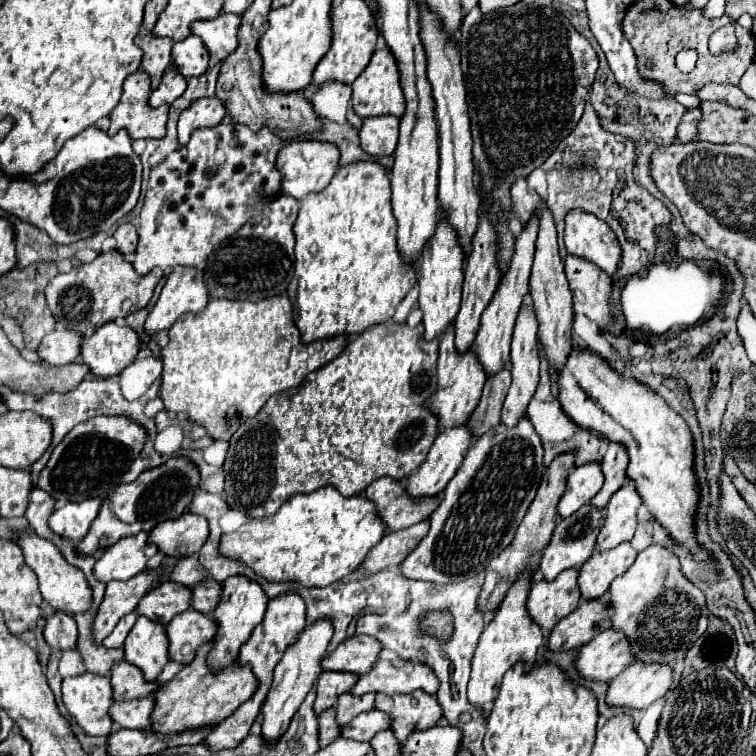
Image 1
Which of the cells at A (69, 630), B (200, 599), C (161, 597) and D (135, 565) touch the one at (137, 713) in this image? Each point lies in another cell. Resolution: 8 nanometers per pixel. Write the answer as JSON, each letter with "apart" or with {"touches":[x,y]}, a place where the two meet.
{"A":"apart","B":"apart","C":"apart","D":"apart"}

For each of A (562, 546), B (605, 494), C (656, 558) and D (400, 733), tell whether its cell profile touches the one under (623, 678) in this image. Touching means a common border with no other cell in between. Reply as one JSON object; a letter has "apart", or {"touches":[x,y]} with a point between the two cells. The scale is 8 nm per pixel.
{"A":"apart","B":"apart","C":{"touches":[651,663]},"D":"apart"}

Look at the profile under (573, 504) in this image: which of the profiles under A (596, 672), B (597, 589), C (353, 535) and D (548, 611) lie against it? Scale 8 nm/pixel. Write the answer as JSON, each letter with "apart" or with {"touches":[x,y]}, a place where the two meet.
{"A":"apart","B":"apart","C":"apart","D":"apart"}

